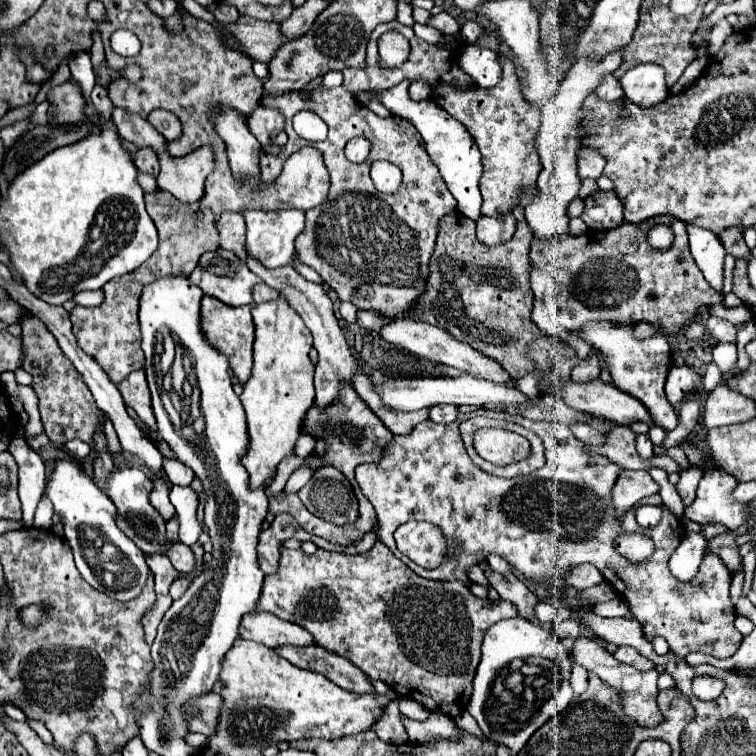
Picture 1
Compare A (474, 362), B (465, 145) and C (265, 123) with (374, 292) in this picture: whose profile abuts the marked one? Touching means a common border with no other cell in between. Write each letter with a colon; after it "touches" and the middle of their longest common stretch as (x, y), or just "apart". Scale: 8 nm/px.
A: touches (399, 319)
B: touches (429, 156)
C: touches (278, 113)

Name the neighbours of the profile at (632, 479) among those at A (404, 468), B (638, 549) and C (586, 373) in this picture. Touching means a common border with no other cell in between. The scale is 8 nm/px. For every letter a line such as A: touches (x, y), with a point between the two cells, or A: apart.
A: touches (611, 503)
B: apart
C: apart

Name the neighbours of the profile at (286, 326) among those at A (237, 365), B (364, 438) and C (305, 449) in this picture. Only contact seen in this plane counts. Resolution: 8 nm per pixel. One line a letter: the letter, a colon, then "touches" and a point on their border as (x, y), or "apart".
A: touches (252, 344)
B: touches (305, 418)
C: touches (295, 444)

